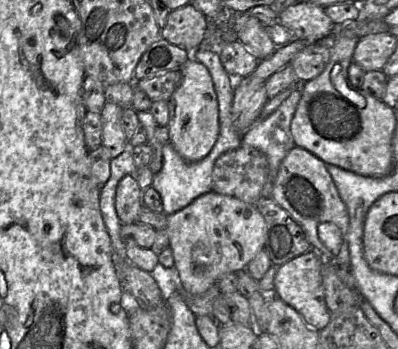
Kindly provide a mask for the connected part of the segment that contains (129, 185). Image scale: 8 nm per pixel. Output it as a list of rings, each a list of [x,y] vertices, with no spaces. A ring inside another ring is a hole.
[[[131,175],[124,176],[118,183],[115,208],[122,224],[137,222],[142,209],[142,189]]]

